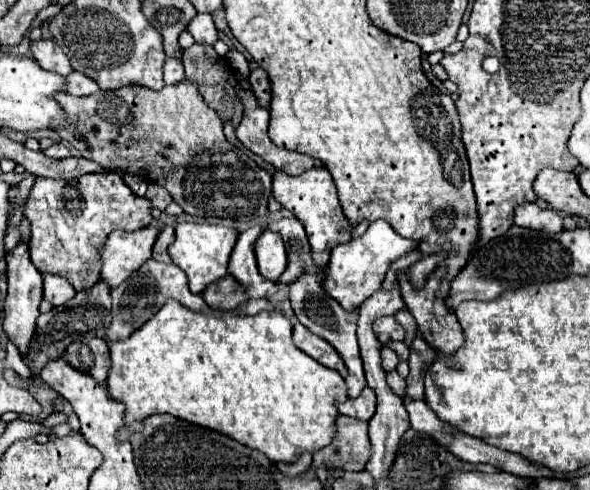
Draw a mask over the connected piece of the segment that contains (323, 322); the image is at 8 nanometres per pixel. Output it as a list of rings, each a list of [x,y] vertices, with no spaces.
[[[320,270],[318,272],[304,272],[300,278],[296,278],[290,284],[290,302],[292,302],[294,314],[300,320],[300,324],[304,324],[316,336],[328,340],[338,350],[338,354],[342,356],[342,360],[344,360],[344,364],[348,368],[348,376],[346,376],[348,396],[356,398],[362,392],[362,388],[366,386],[364,370],[362,370],[362,364],[360,364],[358,342],[356,342],[356,320],[358,320],[358,312],[346,312],[346,310],[342,310],[342,306],[332,296],[326,296],[324,280],[326,280],[326,274],[320,272]]]

